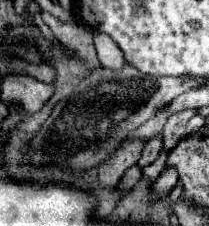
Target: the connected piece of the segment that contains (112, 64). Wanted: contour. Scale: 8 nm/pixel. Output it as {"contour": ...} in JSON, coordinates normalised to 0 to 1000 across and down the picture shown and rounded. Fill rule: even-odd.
{"contour":[[[459,146],[450,208],[459,208],[459,235],[469,235],[469,261],[478,261],[488,296],[526,296],[526,305],[555,305],[555,314],[593,296],[603,270],[584,252],[584,226],[517,155]]]}

